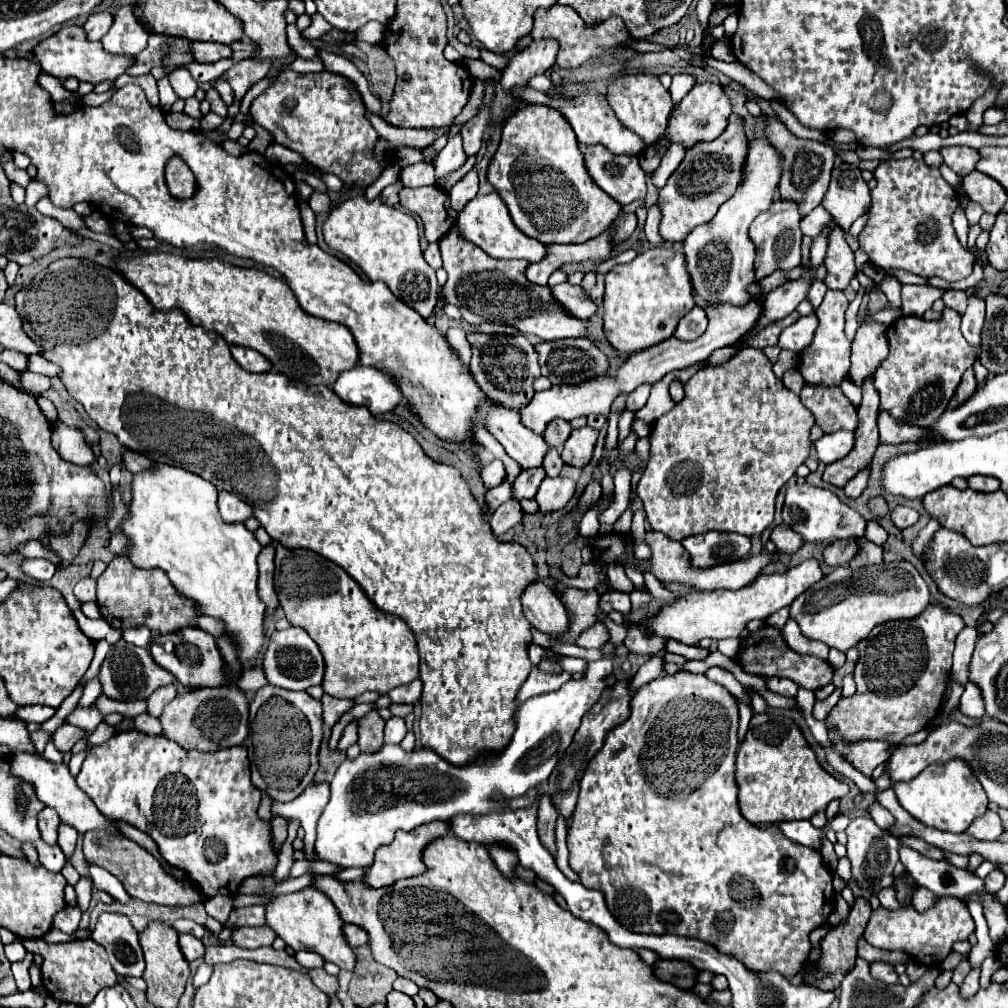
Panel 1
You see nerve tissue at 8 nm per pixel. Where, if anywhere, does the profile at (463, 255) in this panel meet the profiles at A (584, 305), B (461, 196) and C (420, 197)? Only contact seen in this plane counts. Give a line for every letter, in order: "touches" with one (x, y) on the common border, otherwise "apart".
A: touches (563, 307)
B: apart
C: touches (446, 234)

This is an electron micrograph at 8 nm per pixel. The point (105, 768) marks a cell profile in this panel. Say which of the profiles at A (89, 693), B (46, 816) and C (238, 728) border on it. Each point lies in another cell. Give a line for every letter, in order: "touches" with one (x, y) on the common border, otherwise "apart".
A: apart
B: apart
C: touches (199, 749)

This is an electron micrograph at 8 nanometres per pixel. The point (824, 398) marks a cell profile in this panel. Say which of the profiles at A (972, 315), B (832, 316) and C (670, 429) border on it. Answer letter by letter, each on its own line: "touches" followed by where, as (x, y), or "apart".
A: apart
B: touches (822, 385)
C: touches (807, 408)

